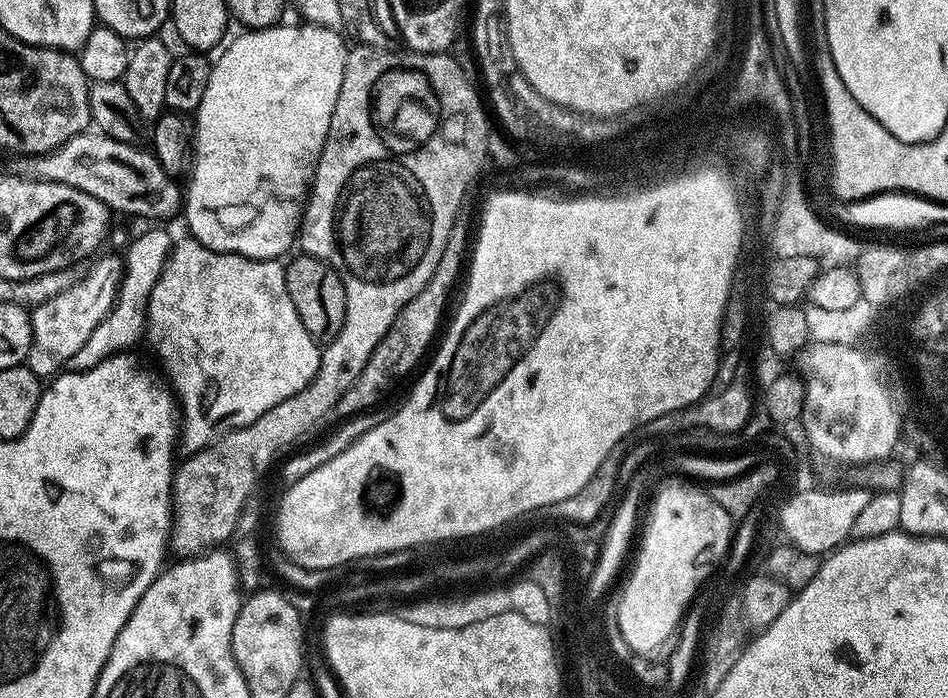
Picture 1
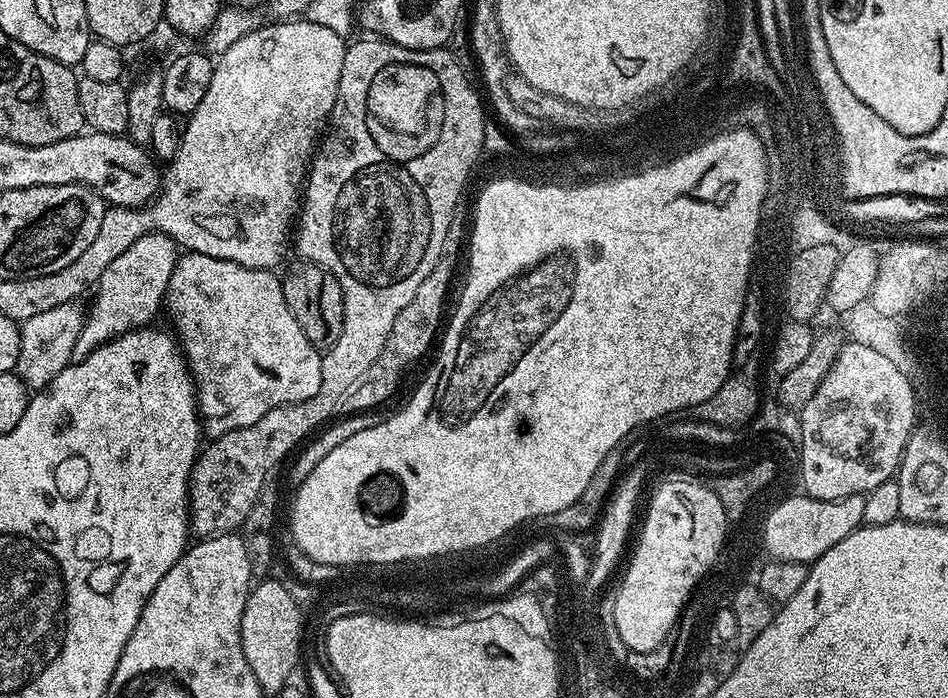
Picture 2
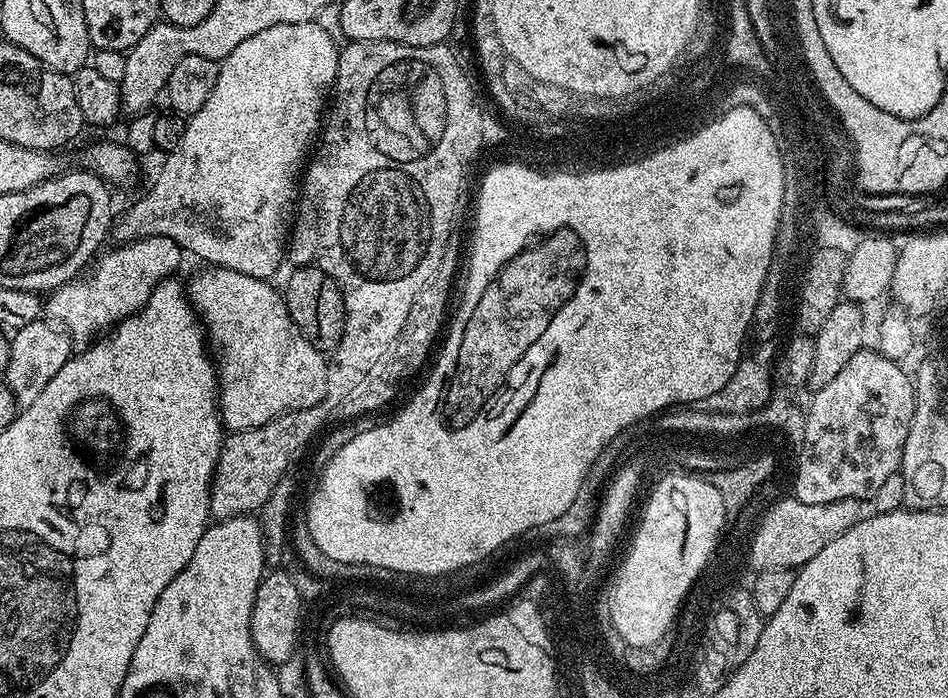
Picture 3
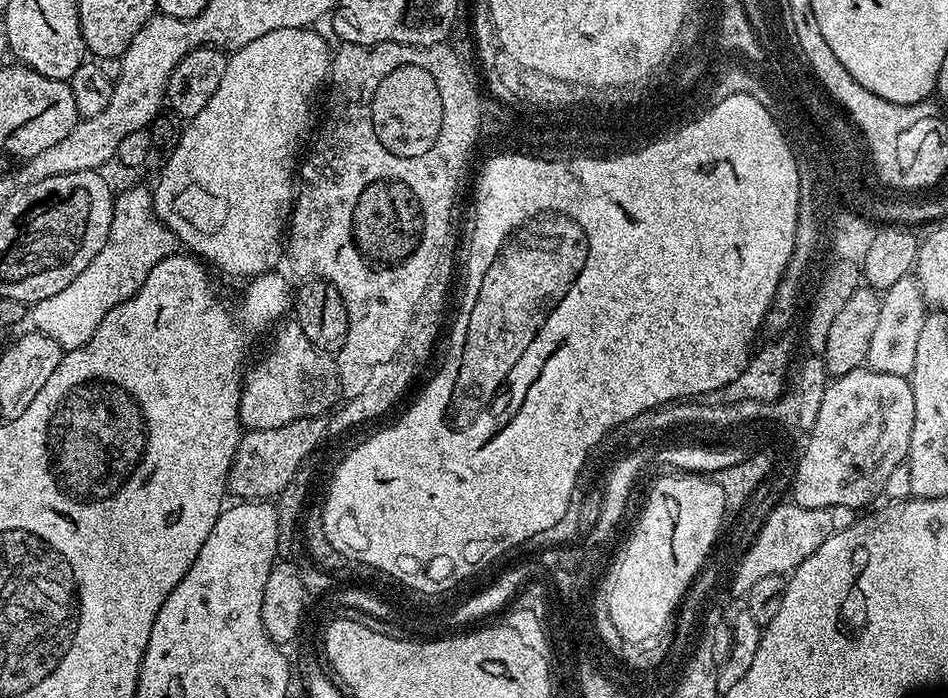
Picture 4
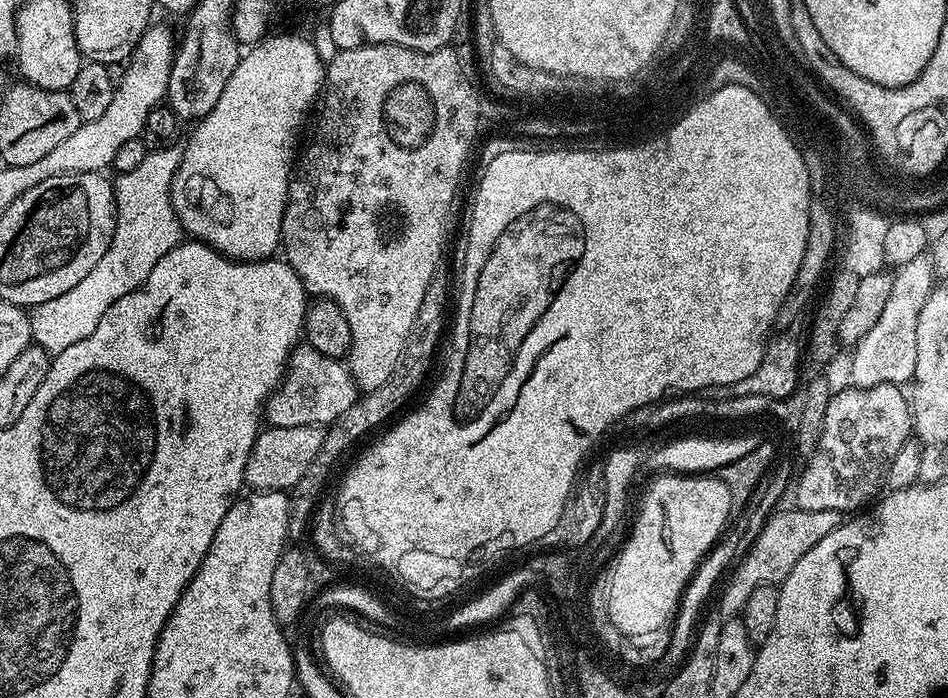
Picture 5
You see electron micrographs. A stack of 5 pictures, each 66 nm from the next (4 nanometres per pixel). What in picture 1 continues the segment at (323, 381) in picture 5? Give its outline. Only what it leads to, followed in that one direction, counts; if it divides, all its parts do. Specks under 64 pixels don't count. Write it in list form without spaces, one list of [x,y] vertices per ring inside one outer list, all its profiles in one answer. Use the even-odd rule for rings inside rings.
[[[191,238],[183,239],[177,239],[173,243],[172,250],[162,266],[162,274],[158,274],[158,282],[154,282],[154,290],[150,290],[146,344],[148,340],[153,354],[160,359],[160,364],[164,367],[165,372],[163,375],[178,401],[179,447],[185,453],[191,454],[202,450],[207,444],[214,443],[221,436],[233,432],[236,428],[250,426],[250,422],[262,418],[262,414],[266,414],[266,410],[274,410],[274,406],[278,406],[278,402],[286,402],[286,398],[294,398],[294,394],[306,390],[308,383],[314,378],[314,374],[318,374],[322,348],[317,340],[308,333],[306,326],[302,326],[302,318],[298,318],[298,310],[294,310],[294,302],[290,302],[290,294],[286,290],[286,278],[284,277],[285,265],[280,260],[251,260],[238,254],[215,252]]]

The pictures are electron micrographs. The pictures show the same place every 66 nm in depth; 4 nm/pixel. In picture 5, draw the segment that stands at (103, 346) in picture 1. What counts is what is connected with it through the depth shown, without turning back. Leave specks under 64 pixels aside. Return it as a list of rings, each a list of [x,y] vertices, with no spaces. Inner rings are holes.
[[[180,146],[152,148],[134,170],[115,177],[116,229],[110,246],[78,286],[66,290],[66,294],[58,294],[58,298],[50,298],[50,302],[31,305],[35,347],[55,354],[66,350],[66,346],[74,346],[74,342],[82,342],[82,338],[90,338],[98,322],[102,322],[102,314],[106,314],[118,298],[126,298],[126,294],[142,286],[158,258],[182,243],[180,219],[172,205],[172,179],[183,157],[184,149]]]

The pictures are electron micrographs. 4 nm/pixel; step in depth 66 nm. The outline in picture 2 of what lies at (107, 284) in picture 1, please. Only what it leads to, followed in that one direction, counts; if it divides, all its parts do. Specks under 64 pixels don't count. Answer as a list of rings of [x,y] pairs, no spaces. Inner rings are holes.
[[[79,303],[59,304],[54,310],[42,310],[42,314],[34,314],[34,318],[23,321],[19,325],[20,349],[14,369],[20,377],[20,383],[29,390],[47,388],[53,378],[67,364],[73,363],[74,342],[78,342],[78,334],[84,325],[85,313],[80,312]]]

